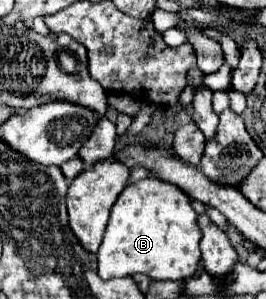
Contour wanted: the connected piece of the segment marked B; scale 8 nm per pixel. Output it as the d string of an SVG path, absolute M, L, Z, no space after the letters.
M158 178L128 184L112 206L104 240L96 252L100 278L108 280L140 272L152 280L176 282L194 276L200 262L198 242L202 238L196 218L190 198L178 186Z

